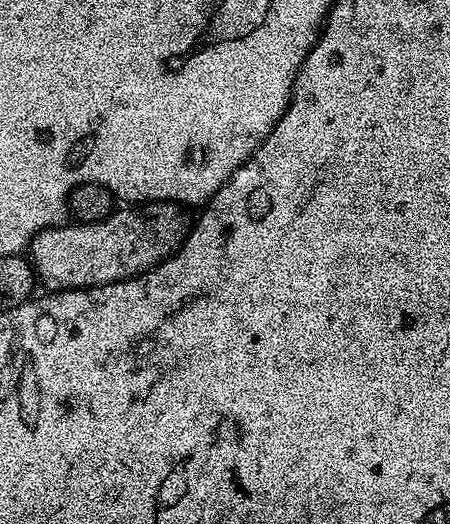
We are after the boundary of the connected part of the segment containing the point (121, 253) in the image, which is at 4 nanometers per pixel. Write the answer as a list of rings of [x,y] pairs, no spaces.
[[[149,202],[139,206],[124,206],[124,209],[113,211],[104,221],[94,222],[93,224],[81,224],[77,222],[64,222],[54,228],[47,228],[33,238],[30,245],[30,263],[36,279],[41,285],[45,284],[45,289],[53,292],[69,292],[75,288],[101,288],[104,284],[112,284],[115,280],[128,280],[132,276],[141,276],[143,272],[149,272],[151,268],[157,268],[161,262],[168,259],[180,248],[184,243],[185,235],[190,227],[189,221],[184,221],[185,209],[178,204],[169,204],[167,202]]]

